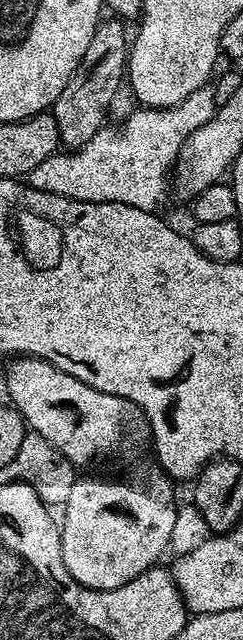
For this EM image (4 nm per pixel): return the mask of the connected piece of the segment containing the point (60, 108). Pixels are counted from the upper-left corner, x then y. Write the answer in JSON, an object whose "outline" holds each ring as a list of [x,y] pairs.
{"outline":[[[100,20],[95,29],[93,39],[89,43],[89,51],[85,51],[85,59],[81,59],[79,70],[69,79],[65,91],[55,100],[53,112],[59,124],[59,140],[68,150],[80,149],[97,131],[108,124],[107,112],[119,93],[119,84],[124,84],[125,70],[129,56],[129,33],[122,20]]]}

